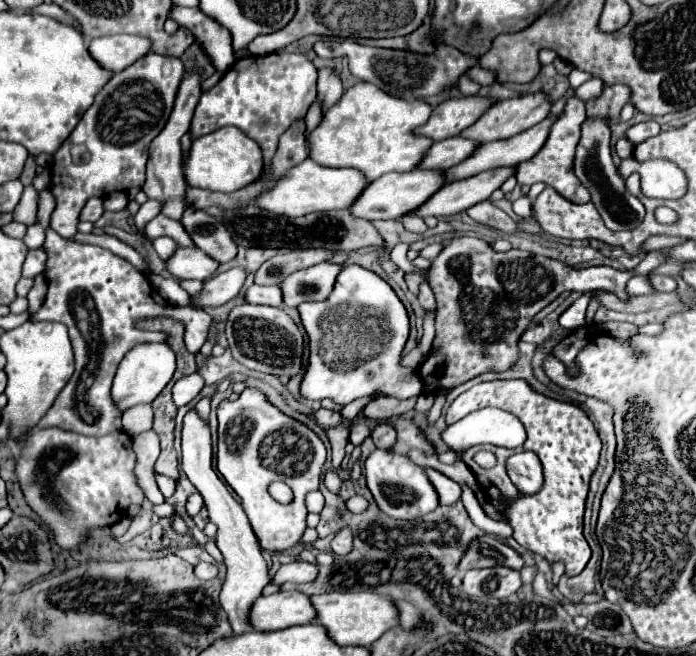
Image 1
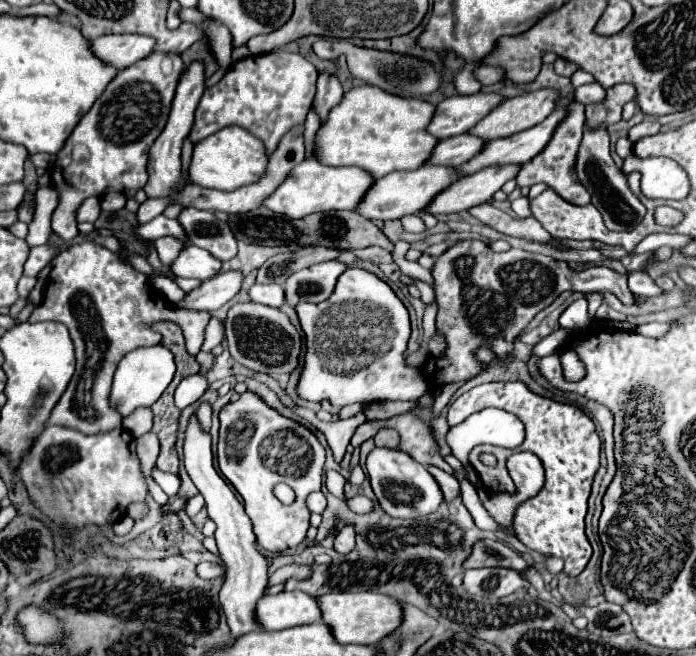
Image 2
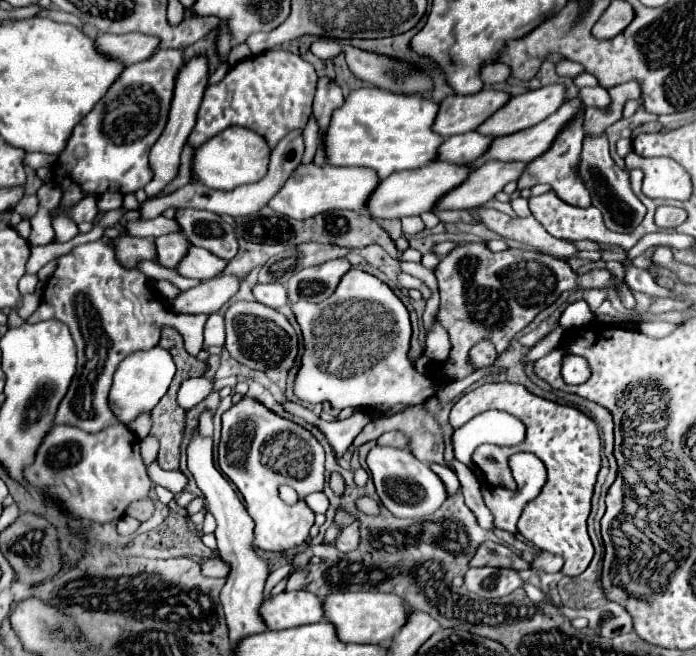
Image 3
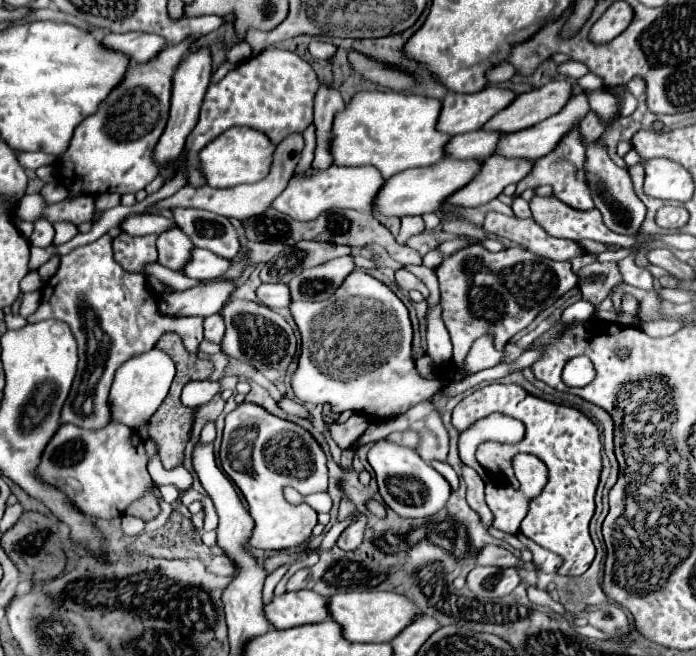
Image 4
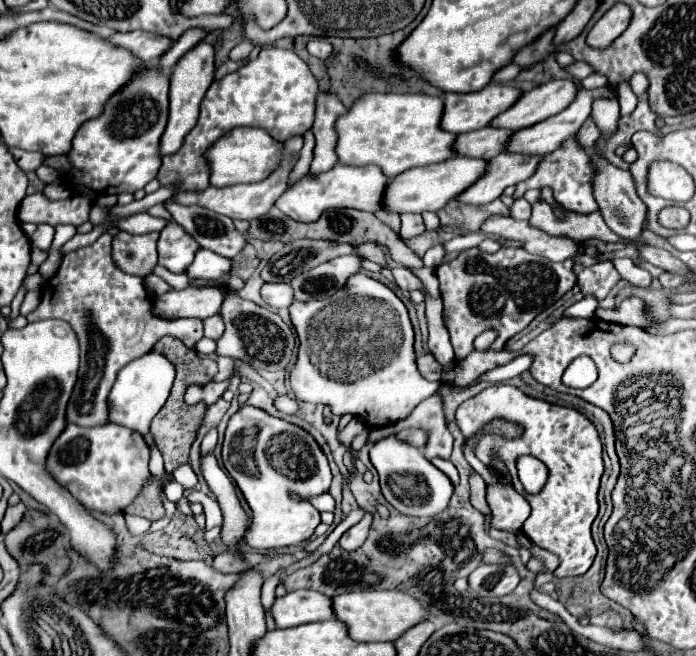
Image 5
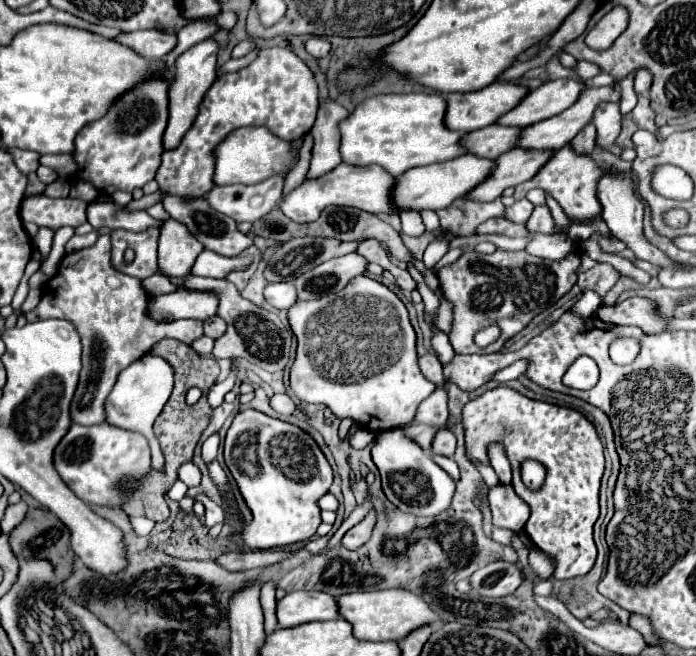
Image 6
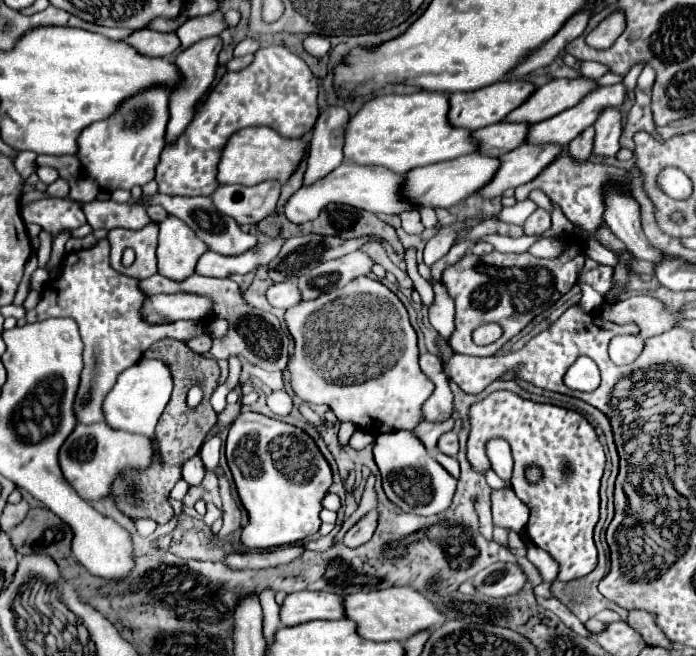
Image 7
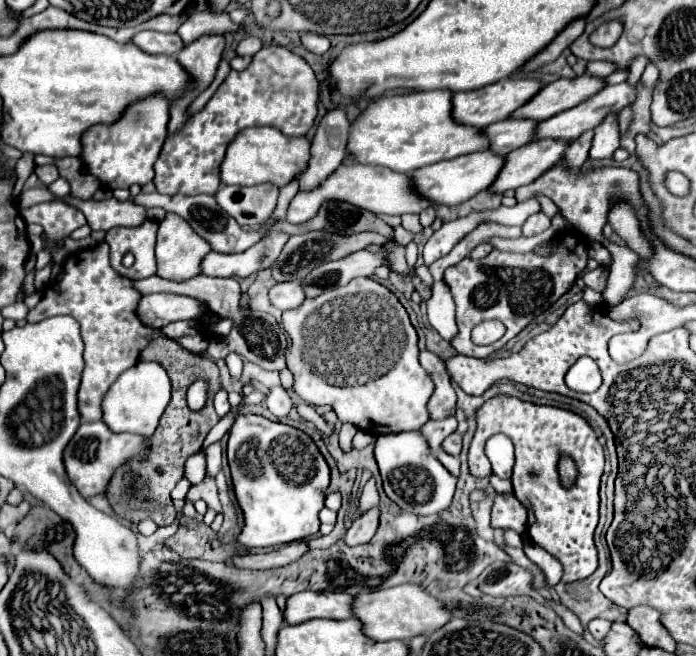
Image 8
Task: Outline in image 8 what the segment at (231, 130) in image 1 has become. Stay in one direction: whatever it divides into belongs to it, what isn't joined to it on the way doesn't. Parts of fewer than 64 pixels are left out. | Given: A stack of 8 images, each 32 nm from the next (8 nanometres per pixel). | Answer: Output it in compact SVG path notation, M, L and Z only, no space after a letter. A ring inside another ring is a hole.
M272 126L244 128L244 132L240 132L226 148L226 156L220 164L220 182L240 186L256 186L272 182L282 188L294 176L304 172L308 158L310 158L310 140L306 136L290 138L280 134L280 130Z

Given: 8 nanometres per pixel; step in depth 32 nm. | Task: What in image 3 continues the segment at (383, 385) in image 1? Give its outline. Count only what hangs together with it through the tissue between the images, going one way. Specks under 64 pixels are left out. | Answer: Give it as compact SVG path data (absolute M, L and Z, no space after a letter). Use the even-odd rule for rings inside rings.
M350 268L336 292L322 304L294 304L304 336L302 366L294 394L304 402L330 402L336 410L346 406L390 408L394 404L420 404L434 396L436 382L420 374L408 360L410 318L400 298L376 276Z

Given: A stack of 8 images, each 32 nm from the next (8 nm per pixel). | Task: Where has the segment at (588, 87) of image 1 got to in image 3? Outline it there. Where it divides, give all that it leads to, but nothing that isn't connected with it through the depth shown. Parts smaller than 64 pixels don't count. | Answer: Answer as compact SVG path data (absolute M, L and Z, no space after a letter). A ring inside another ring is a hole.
M586 86L586 88L580 88L578 98L584 104L588 104L588 106L596 106L596 108L604 108L604 110L610 104L610 96L608 96L608 92L602 86L592 86L592 88Z

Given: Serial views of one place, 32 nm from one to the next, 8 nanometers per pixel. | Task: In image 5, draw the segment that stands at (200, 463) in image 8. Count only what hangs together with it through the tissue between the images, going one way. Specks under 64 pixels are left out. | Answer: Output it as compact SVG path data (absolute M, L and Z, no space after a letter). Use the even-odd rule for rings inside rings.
M184 464L182 468L176 468L176 470L170 474L168 482L178 482L178 484L182 484L186 490L190 490L190 488L194 488L194 484L198 482L198 474L196 474L188 464Z

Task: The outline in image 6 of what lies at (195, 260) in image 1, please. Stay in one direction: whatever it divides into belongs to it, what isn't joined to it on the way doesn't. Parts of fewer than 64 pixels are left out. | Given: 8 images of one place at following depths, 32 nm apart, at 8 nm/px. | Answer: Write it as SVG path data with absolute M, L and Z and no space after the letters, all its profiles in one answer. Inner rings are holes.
M202 250L190 270L192 276L204 278L226 278L232 270L244 270L250 264L250 258L224 258L212 250Z

